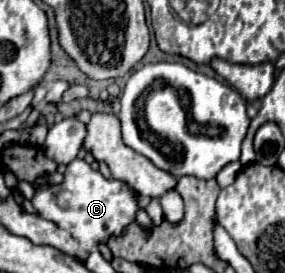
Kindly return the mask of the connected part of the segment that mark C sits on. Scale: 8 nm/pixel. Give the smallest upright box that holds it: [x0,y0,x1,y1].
[32,159,138,251]

